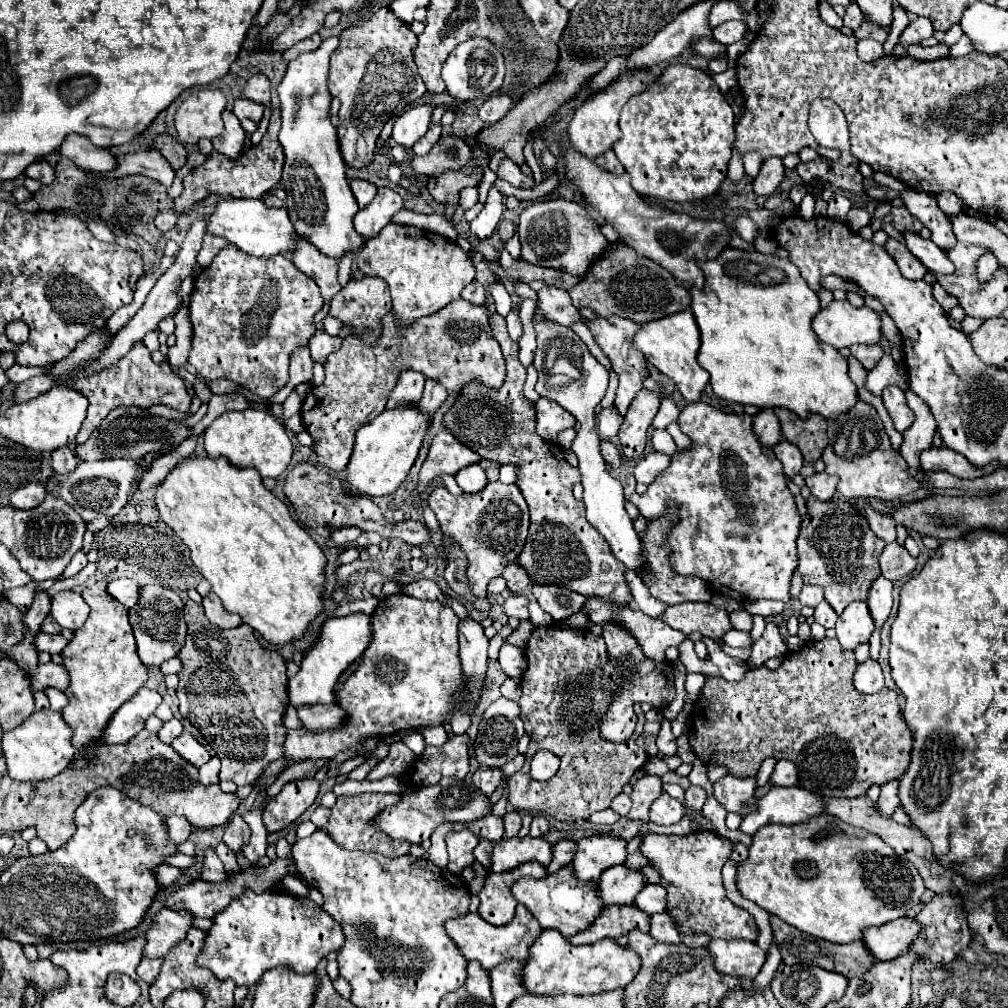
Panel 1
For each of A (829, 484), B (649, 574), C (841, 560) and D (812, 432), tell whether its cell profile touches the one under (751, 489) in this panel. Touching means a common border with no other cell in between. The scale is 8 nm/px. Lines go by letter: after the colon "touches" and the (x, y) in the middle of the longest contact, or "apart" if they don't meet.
A: apart
B: touches (670, 546)
C: touches (796, 545)
D: apart

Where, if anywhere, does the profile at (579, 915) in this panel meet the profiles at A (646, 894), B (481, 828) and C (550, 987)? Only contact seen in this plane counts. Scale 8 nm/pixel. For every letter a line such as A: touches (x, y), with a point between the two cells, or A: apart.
A: apart
B: apart
C: touches (559, 932)

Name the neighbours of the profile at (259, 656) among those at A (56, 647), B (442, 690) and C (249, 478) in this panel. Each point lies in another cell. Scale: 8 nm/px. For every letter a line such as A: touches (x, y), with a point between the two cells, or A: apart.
A: apart
B: touches (284, 742)
C: touches (249, 626)

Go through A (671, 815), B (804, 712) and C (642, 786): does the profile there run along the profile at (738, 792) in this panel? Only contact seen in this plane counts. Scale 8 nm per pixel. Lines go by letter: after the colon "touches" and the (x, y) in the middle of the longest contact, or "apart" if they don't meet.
A: apart
B: touches (741, 775)
C: apart

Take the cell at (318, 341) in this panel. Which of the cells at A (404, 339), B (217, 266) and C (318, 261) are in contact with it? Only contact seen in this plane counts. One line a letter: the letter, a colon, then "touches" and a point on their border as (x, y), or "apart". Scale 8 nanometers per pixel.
A: touches (333, 352)
B: touches (311, 337)
C: apart

